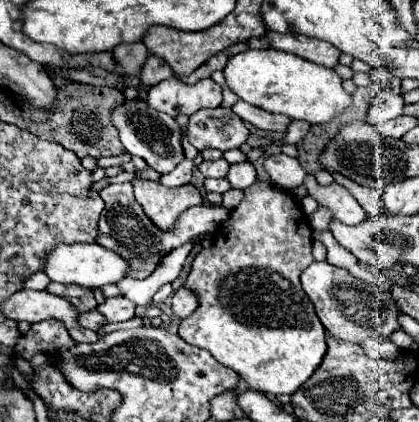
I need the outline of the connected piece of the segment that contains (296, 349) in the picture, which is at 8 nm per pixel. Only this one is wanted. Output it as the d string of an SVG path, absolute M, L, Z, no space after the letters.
M255 181L255 185L245 189L245 197L233 209L227 225L215 231L211 247L201 249L193 259L185 287L197 295L199 307L181 321L179 337L195 347L207 349L221 365L237 371L255 391L269 395L295 393L313 375L327 351L323 323L315 315L299 281L301 271L313 263L311 243L309 219L295 197L279 187Z

